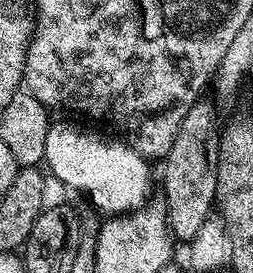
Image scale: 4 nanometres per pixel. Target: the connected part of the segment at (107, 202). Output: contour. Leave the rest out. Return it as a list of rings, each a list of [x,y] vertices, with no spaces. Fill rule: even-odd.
[[[51,123],[46,139],[45,167],[49,175],[60,178],[71,193],[83,192],[96,207],[106,214],[134,214],[150,196],[150,168],[145,156],[132,150],[121,139],[109,140],[98,132],[81,132],[74,124]]]

